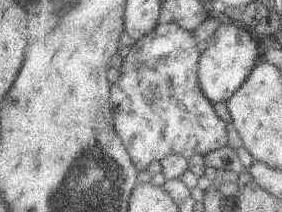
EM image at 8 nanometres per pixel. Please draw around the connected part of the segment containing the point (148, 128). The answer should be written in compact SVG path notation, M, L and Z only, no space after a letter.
M176 22L159 25L153 33L135 42L119 69L120 78L113 83L111 101L115 110L115 123L118 132L127 143L128 150L131 151L136 166L139 166L141 171L148 170L152 162L163 161L170 155L184 155L190 159L196 154L206 156L230 144L228 122L218 116L216 106L201 85L203 52L200 52L198 40L193 37L193 33Z

